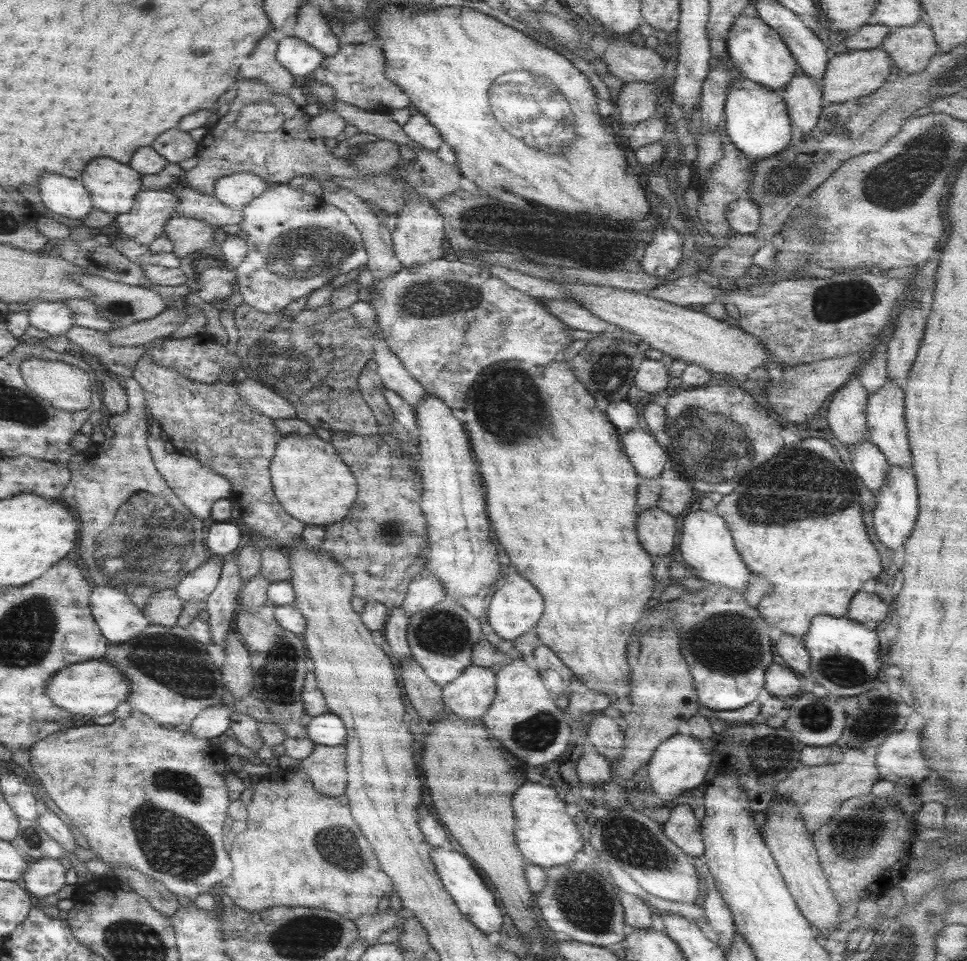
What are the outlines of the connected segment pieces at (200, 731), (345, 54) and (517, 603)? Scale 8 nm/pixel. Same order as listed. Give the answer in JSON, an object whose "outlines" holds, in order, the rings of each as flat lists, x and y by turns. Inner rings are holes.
{"outlines":[[[221,704,209,710,203,710,199,716,195,716,193,722,189,724,187,734,199,740,211,740,221,736,227,730,229,730,229,708]],[[341,46,331,58,325,58,315,70,313,80,333,88,335,102,359,108,371,114,389,114,391,110,409,110,409,98,401,88,385,78,385,58,377,46]],[[505,572,503,582,495,588,495,594,491,596,491,602,487,602,487,614,485,616,487,616,491,630,499,638,513,642,515,638,529,632,537,624,541,614,543,614,543,600,537,594,537,590,527,580,523,580,523,576,519,576,515,572,511,572,511,574]]]}

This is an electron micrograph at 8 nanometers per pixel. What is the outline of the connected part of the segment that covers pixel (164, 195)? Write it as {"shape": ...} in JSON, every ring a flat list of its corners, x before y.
{"shape":[[175,186,161,190,141,190,135,196,135,204,129,214,115,216,117,232,113,238,133,240,135,244,149,246,155,238,165,234,165,224,175,216,175,206,179,204,179,196,175,194]]}

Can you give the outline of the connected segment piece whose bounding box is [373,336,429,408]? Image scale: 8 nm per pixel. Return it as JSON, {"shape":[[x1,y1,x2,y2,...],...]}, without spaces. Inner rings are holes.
{"shape":[[375,336,375,346,373,346,373,360,377,364,377,376,381,378,383,388,393,390,395,394,399,394,407,404,411,404,413,408,417,408,425,396,429,396,423,386,409,376,409,372,401,366,399,358,393,356,393,352,387,348,385,340,381,340,379,336]]}

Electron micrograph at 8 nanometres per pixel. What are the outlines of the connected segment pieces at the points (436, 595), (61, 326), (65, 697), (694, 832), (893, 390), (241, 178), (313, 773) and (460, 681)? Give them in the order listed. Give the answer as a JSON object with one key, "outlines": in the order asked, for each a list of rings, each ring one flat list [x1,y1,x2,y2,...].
{"outlines":[[[421,572,409,586,405,592,405,600,401,602,401,610,405,612,407,618,415,616,417,612,429,610,433,608,437,602,445,600,443,588,439,586,439,582,435,582,435,576,429,572]],[[35,302,29,308,29,324,49,336,65,336,73,328,73,312,65,302]],[[89,660,83,664,71,664,55,672,47,684,47,696,55,702,55,706,67,710,69,714,81,714,81,716,103,716,113,714,115,708,123,702,127,702,131,694,129,680,125,678,125,672,121,672,117,666,105,662,105,660]],[[675,806,669,820,661,824,663,834,677,848,681,848,689,858,699,858,705,850,701,838,701,822,695,818,689,806]],[[885,382,879,392,867,398,867,442,875,444,879,454,885,458,889,468,903,468,911,470,911,452,909,452,909,438,907,438,907,424,905,424,905,392,897,388,893,382]],[[235,172,215,182,213,196,221,204,233,210,243,210,251,200,259,198,267,188,269,184,261,176,255,176,249,172]],[[315,746,313,752,299,762,299,772,307,774,313,788,331,798,339,798,347,788,345,748,343,746]],[[467,666,455,680,441,688,441,700,447,714,455,714,461,720,481,720,495,698,495,674,489,668]]]}

